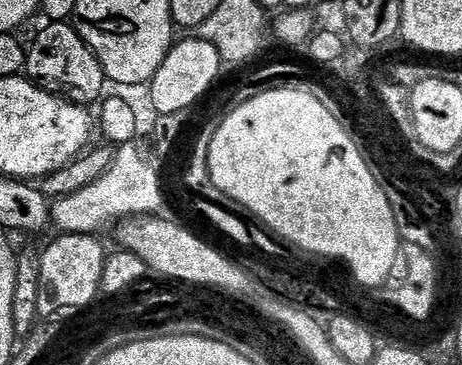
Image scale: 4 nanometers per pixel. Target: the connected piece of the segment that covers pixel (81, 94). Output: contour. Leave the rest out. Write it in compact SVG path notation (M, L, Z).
M52 22L26 47L26 77L34 80L44 90L50 90L61 98L90 107L101 99L101 84L105 77L97 56L85 44L85 40L67 22Z

